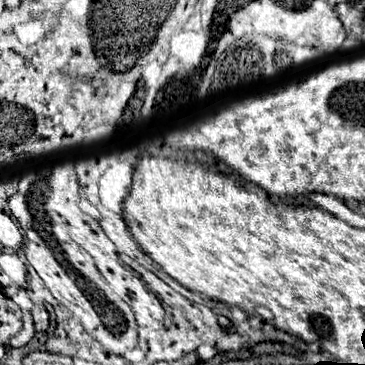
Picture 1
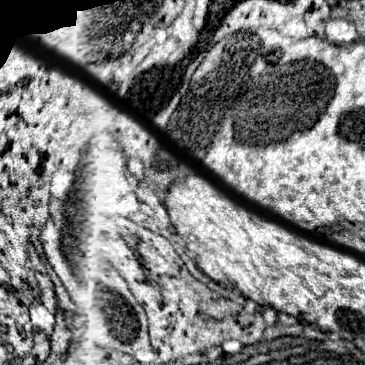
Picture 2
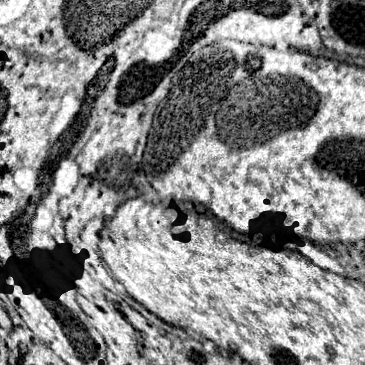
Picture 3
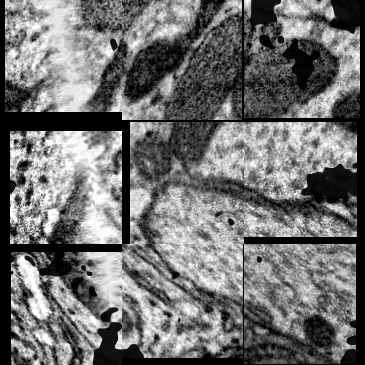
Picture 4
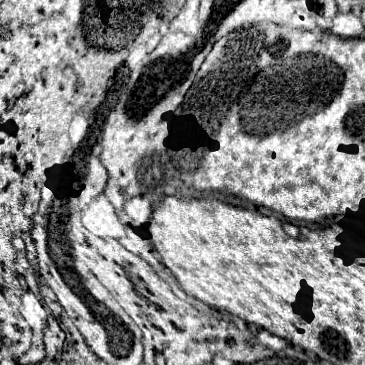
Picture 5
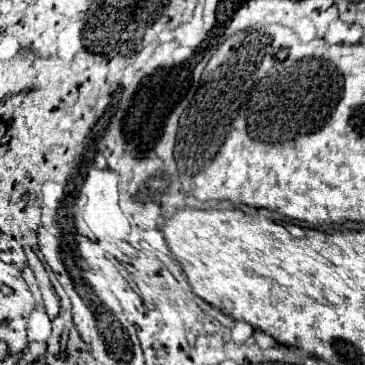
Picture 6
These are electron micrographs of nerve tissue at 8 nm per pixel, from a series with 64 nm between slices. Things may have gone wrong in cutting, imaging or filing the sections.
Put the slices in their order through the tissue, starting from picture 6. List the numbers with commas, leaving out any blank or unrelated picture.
6, 2, 5, 4, 1, 3

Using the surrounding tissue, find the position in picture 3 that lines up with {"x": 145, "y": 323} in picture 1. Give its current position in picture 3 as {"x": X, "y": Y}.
{"x": 116, "y": 352}

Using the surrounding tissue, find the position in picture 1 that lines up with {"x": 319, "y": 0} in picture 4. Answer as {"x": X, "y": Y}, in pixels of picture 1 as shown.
{"x": 336, "y": 34}

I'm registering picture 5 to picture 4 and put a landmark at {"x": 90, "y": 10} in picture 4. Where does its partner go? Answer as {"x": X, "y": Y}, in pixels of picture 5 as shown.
{"x": 88, "y": 27}

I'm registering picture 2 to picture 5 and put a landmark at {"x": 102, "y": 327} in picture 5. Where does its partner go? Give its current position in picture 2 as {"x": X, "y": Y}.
{"x": 104, "y": 310}

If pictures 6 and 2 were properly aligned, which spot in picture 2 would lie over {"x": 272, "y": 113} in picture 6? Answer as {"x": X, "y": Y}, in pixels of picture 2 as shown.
{"x": 263, "y": 120}

